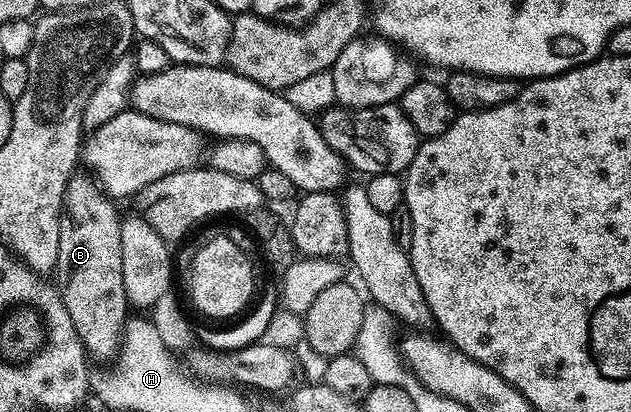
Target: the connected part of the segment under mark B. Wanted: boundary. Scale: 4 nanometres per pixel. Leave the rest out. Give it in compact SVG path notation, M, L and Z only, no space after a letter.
M76 172L72 175L72 179L66 184L66 192L64 193L64 208L60 212L60 231L58 232L58 260L56 261L56 269L54 271L54 285L60 292L60 299L66 308L66 312L70 312L70 320L74 320L74 328L78 332L78 336L82 340L85 351L89 355L98 358L113 359L120 347L120 340L124 331L124 323L130 314L128 297L126 296L126 284L122 284L122 232L120 231L120 223L122 214L116 211L117 203L113 201L109 195L105 194L100 183L95 177L88 172Z

